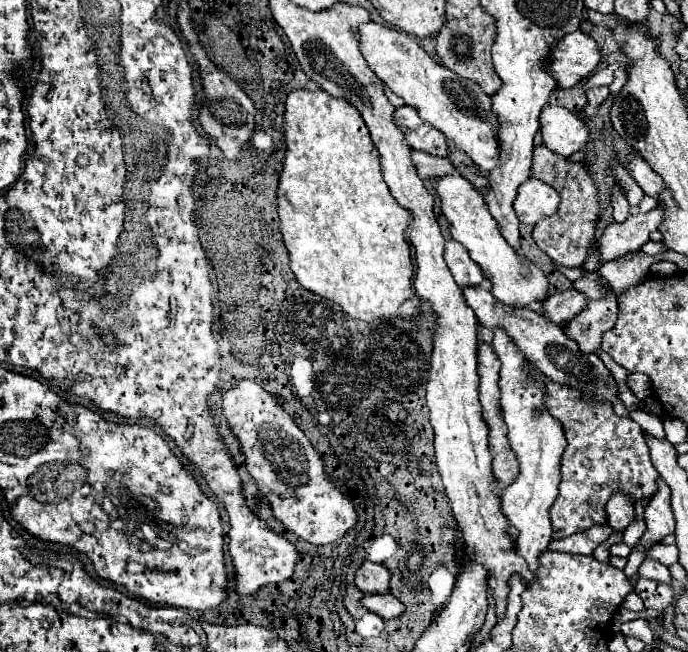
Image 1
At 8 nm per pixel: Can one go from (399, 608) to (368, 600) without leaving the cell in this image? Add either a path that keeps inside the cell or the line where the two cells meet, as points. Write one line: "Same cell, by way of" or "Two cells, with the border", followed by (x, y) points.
Same cell, by way of (383, 609)

